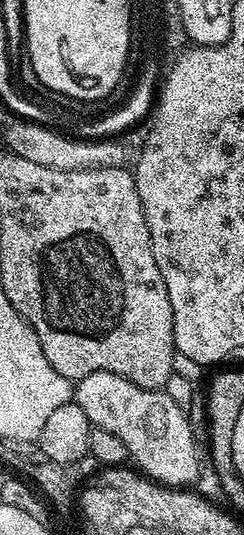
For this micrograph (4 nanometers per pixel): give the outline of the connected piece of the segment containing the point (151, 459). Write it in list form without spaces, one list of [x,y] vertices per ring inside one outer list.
[[[92,372],[88,376],[81,377],[74,387],[75,404],[82,407],[86,417],[91,424],[98,429],[109,431],[110,435],[116,435],[126,447],[131,464],[135,466],[144,476],[152,478],[153,481],[167,485],[169,487],[192,487],[196,480],[200,477],[200,457],[202,461],[202,453],[196,450],[196,437],[192,434],[192,425],[188,422],[189,414],[178,404],[174,403],[173,399],[164,389],[143,389],[134,383],[130,383],[130,379],[122,379],[122,375],[114,375],[113,372]]]

